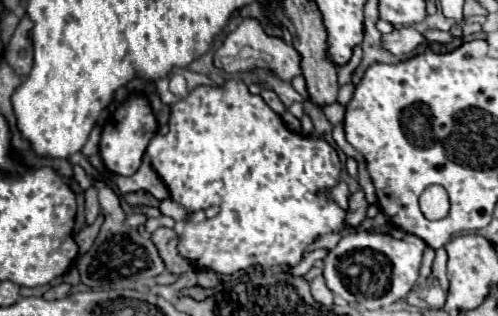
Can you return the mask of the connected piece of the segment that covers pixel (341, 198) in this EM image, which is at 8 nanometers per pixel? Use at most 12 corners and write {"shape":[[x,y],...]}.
{"shape":[[338,181],[330,191],[330,199],[348,209],[348,187]]}

